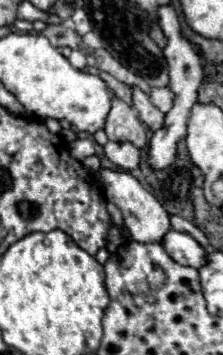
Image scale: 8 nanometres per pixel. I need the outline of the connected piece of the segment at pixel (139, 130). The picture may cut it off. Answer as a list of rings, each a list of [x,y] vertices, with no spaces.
[[[112,98],[112,108],[108,114],[104,132],[108,140],[114,140],[114,142],[130,142],[136,148],[148,146],[148,134],[146,134],[144,122],[136,118],[136,112],[132,106],[124,104],[118,98]]]

